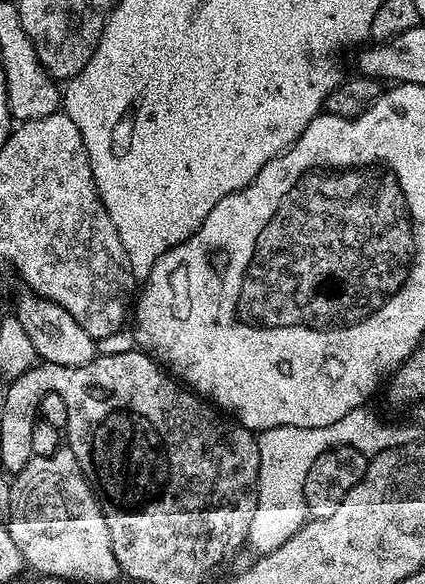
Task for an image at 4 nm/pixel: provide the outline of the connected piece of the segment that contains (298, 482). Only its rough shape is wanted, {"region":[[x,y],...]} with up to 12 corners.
{"region":[[365,407],[322,427],[260,432],[248,550],[283,545],[310,518],[315,457],[352,445],[366,457],[407,435]]}

